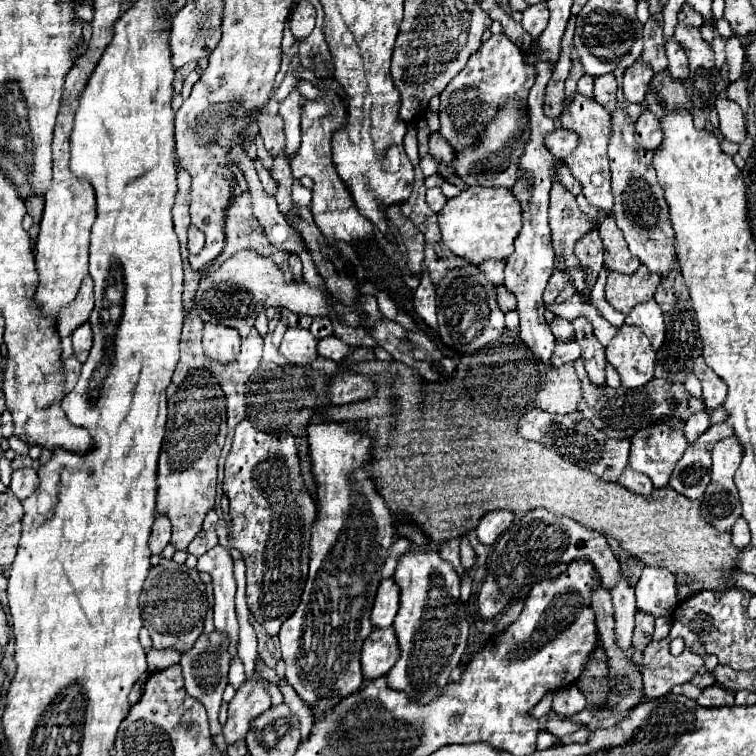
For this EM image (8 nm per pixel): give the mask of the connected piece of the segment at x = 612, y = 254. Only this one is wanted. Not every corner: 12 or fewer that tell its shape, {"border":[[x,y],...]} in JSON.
{"border":[[609,215],[599,223],[605,267],[617,273],[639,269],[621,229]]}

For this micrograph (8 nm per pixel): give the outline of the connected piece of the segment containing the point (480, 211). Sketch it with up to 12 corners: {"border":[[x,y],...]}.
{"border":[[467,187],[439,211],[443,243],[475,265],[521,231],[511,189]]}

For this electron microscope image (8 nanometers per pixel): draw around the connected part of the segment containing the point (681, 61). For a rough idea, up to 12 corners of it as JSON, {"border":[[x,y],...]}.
{"border":[[675,39],[667,41],[669,71],[677,81],[689,75],[685,51]]}

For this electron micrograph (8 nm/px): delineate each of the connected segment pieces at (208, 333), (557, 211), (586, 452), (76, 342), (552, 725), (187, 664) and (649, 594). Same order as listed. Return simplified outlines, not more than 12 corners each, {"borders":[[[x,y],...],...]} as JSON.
{"borders":[[[205,323],[203,347],[219,363],[233,361],[241,337],[237,329]],[[553,167],[549,225],[553,249],[571,265],[575,241],[595,229]],[[527,411],[519,433],[617,481],[629,441],[605,437],[575,411]],[[89,323],[73,331],[73,349],[81,363],[93,345]],[[559,715],[547,719],[545,731],[563,737],[583,725],[561,719]],[[225,633],[201,635],[181,653],[185,689],[209,713],[215,745],[229,673]],[[645,567],[635,585],[637,609],[653,617],[677,607],[675,577]]]}

